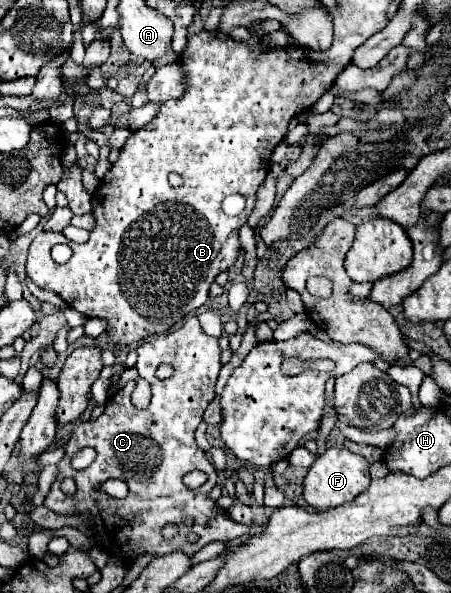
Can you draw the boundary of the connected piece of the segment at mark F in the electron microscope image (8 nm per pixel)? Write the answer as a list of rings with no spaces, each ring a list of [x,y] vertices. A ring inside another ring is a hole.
[[[332,444],[314,460],[304,476],[304,498],[320,512],[354,500],[358,492],[366,490],[366,484],[370,484],[370,462],[356,452],[350,452],[344,444]]]

